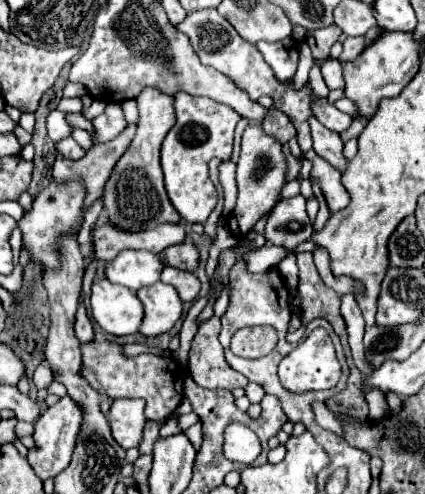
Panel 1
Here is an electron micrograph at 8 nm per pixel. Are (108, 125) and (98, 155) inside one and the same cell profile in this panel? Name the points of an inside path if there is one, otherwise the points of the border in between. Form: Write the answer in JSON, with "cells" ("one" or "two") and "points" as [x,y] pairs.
{"cells":"two","points":[[91,145],[107,144],[109,141],[115,140],[122,132],[124,132],[125,127],[129,124]]}

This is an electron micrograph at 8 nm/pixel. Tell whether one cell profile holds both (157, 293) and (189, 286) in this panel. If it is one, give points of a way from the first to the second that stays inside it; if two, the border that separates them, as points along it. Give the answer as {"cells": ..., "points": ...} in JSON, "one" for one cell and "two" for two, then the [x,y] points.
{"cells":"two","points":[[161,281],[165,282],[166,284],[174,286],[176,292],[178,292],[180,300],[182,300],[183,303]]}

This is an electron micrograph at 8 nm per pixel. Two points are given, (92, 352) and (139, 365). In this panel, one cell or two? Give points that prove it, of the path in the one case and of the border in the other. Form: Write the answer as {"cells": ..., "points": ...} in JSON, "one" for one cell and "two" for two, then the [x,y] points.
{"cells":"one","points":[[139,372]]}

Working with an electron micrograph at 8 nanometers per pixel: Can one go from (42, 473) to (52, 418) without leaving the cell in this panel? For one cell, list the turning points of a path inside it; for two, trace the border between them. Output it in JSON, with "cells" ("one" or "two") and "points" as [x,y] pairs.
{"cells":"one","points":[[50,446]]}

